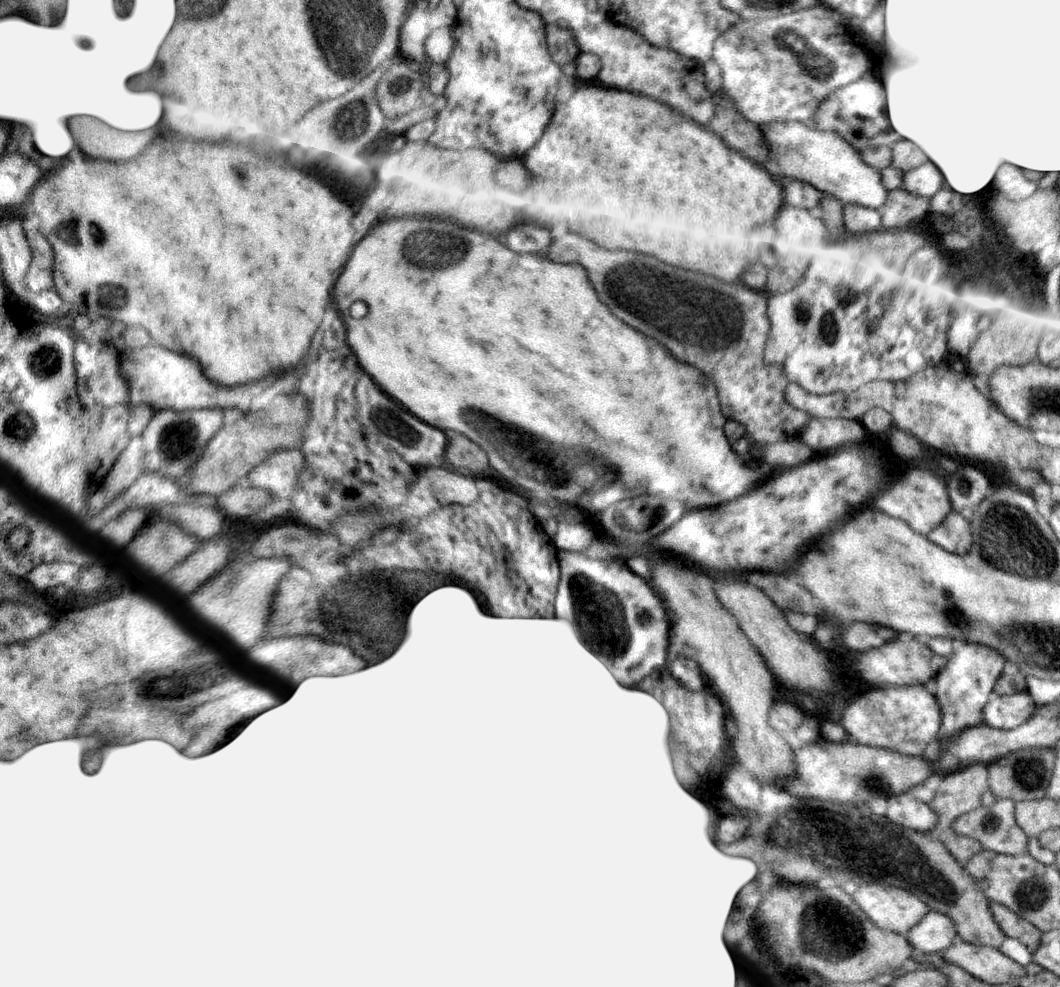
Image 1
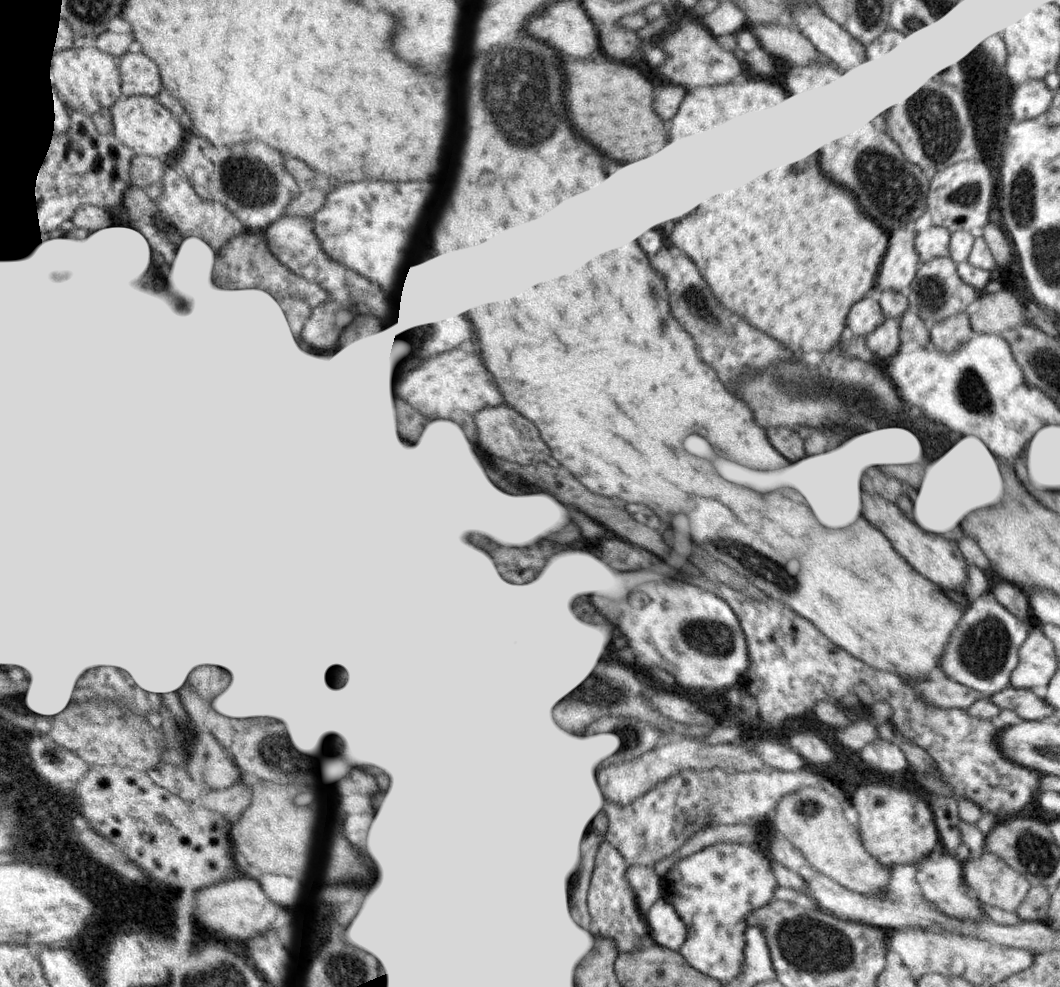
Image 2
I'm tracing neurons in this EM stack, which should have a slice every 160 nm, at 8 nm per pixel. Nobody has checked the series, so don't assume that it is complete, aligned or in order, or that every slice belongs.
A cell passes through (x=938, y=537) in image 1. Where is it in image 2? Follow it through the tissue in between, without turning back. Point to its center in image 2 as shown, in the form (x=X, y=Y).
(x=1039, y=663)

